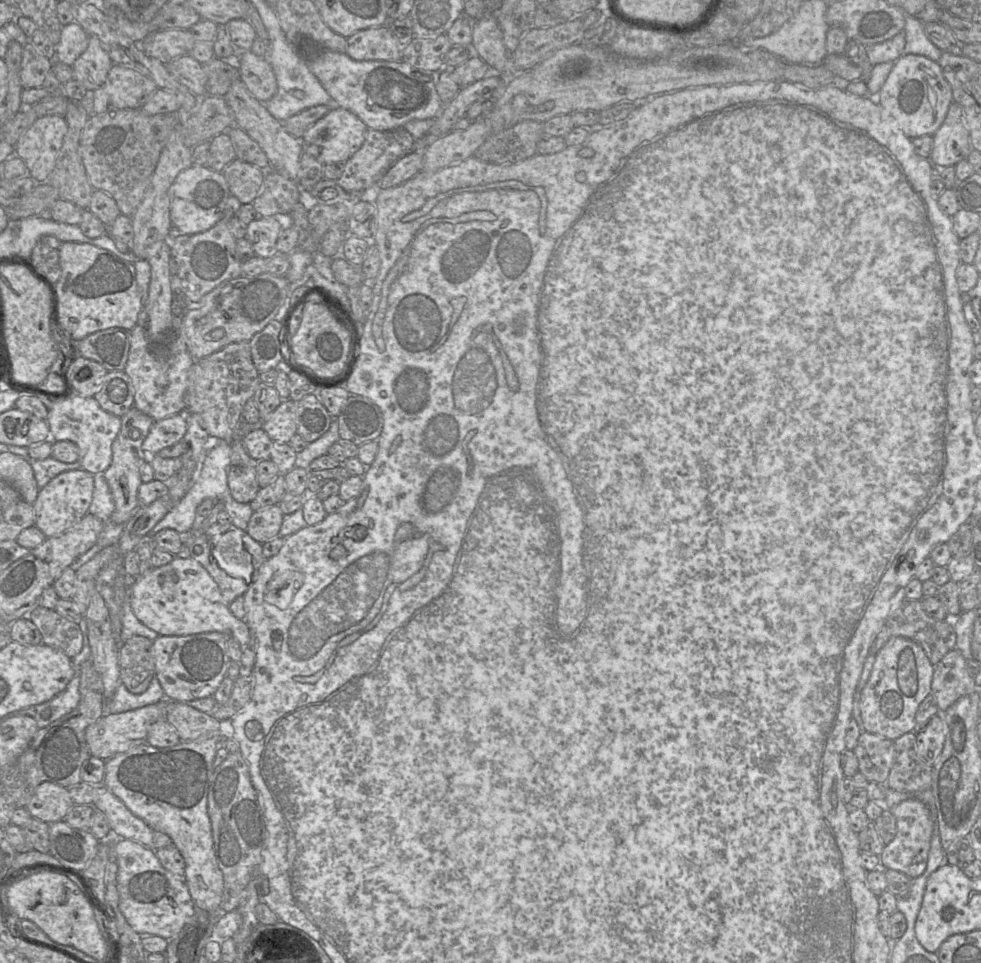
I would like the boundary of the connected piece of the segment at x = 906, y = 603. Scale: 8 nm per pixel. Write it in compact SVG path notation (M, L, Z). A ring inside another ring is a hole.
M904 600L890 615L870 646L870 654L876 655L885 643L892 637L904 637L919 644L930 662L937 665L951 650L955 649L956 633L953 625L954 618L937 620L928 615L920 600Z

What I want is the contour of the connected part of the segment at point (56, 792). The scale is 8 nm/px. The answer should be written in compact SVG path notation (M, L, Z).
M42 782L25 808L33 818L50 824L64 820L73 806L68 788L51 782Z

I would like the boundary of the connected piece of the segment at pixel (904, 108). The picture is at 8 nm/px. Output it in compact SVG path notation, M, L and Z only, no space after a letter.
M903 54L893 65L879 92L879 105L910 139L931 135L942 125L953 102L949 83L937 62L922 55Z

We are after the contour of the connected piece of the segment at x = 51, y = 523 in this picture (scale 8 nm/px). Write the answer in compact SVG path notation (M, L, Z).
M85 469L68 470L54 477L39 490L37 499L33 504L35 525L46 538L64 533L88 513L94 491L93 475Z

